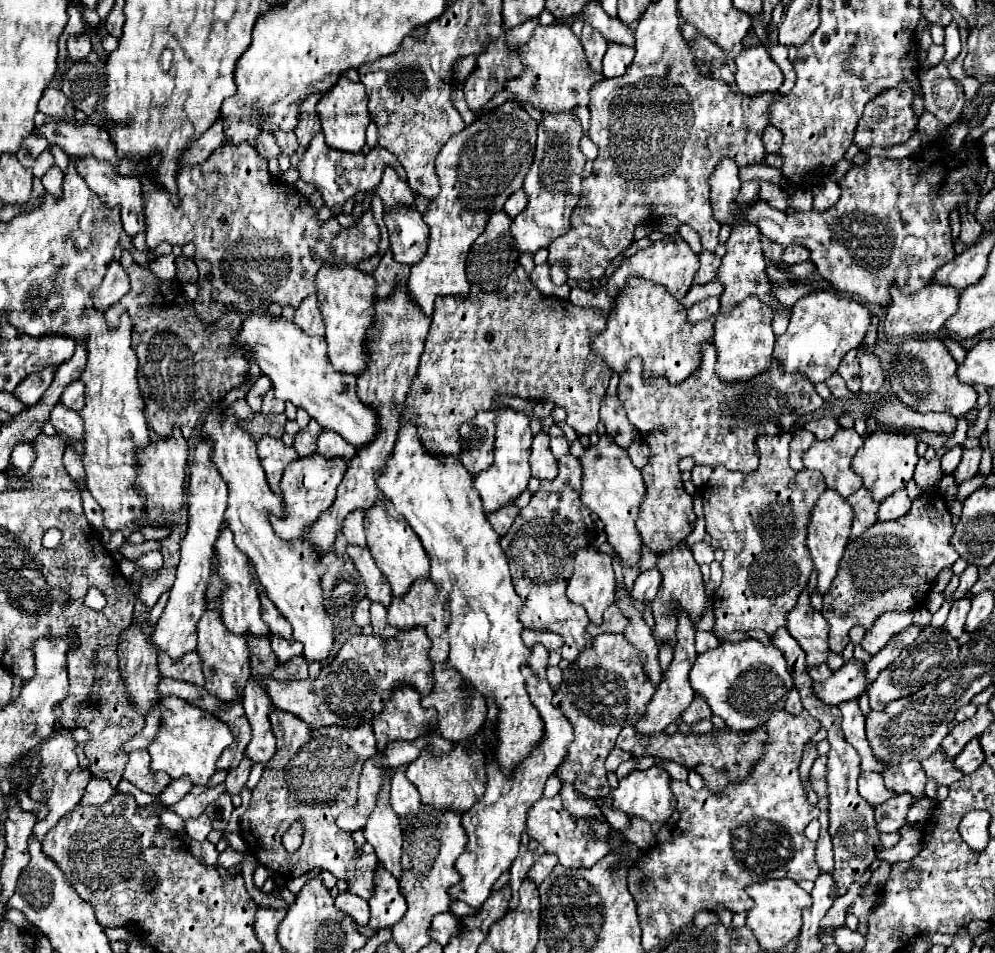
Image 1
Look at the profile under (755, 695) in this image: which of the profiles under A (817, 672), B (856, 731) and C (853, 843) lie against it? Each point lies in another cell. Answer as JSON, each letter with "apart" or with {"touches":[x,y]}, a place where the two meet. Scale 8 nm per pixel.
{"A":"apart","B":"apart","C":{"touches":[785,662]}}

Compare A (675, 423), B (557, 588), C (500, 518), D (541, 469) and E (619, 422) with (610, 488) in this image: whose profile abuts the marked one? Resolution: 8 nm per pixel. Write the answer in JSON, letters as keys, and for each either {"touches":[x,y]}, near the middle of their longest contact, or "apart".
{"A":{"touches":[639,507]},"B":{"touches":[581,487]},"C":"apart","D":"apart","E":{"touches":[615,441]}}

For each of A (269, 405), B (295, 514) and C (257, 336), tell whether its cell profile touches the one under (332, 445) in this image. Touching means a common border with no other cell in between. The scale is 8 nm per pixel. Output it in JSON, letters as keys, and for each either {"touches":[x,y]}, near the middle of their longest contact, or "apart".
{"A":"apart","B":{"touches":[331,457]},"C":{"touches":[341,437]}}

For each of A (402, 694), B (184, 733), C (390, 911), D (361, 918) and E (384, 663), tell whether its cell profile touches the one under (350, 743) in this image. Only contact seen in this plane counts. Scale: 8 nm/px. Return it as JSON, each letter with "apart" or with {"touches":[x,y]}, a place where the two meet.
{"A":{"touches":[373,736]},"B":"apart","C":{"touches":[374,881]},"D":{"touches":[357,895]},"E":{"touches":[319,726]}}

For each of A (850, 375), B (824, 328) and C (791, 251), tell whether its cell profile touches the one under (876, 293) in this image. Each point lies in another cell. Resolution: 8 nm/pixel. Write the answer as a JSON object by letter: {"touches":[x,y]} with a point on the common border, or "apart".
{"A":"apart","B":{"touches":[843,293]},"C":{"touches":[801,246]}}

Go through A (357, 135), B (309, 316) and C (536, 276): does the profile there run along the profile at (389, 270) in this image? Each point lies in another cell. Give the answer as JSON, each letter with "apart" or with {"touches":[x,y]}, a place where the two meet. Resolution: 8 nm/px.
{"A":"apart","B":"apart","C":"apart"}

